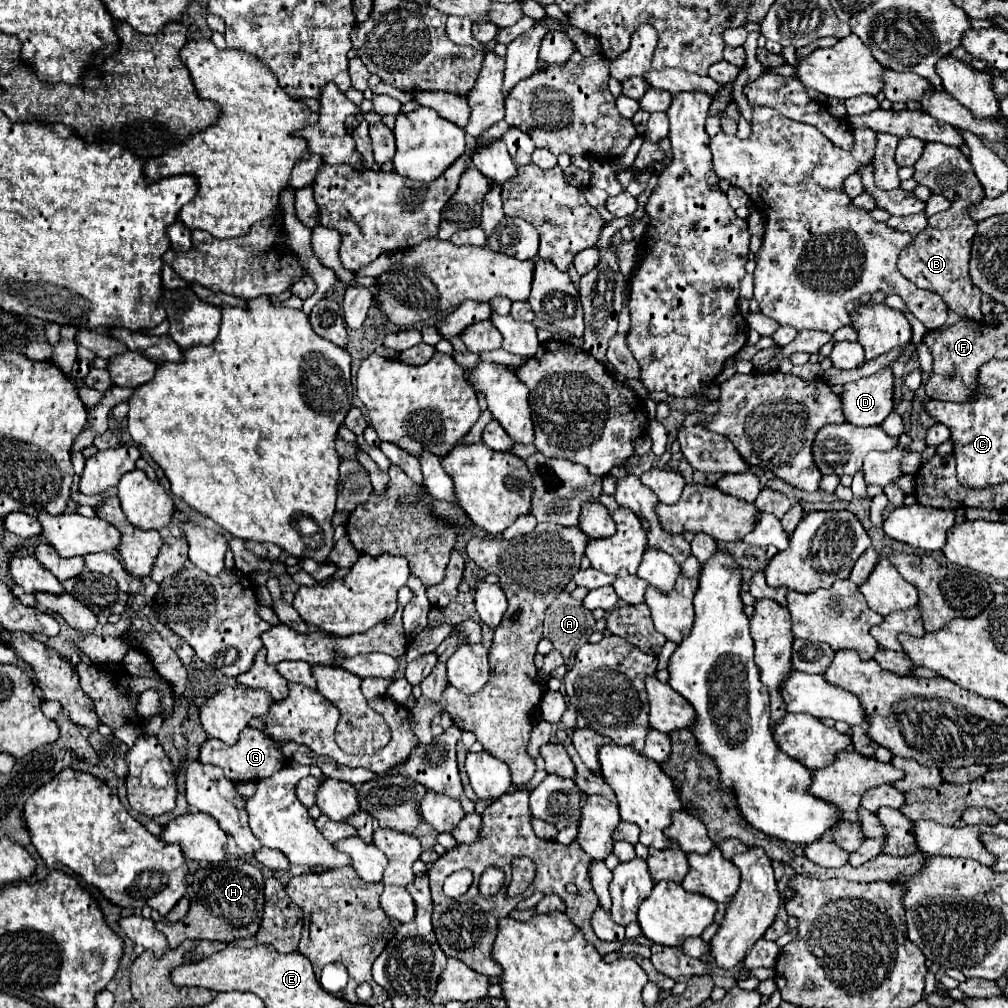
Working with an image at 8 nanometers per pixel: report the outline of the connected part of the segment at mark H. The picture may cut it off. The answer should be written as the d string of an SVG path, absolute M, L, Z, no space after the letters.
M224 860L216 866L198 868L190 888L192 894L188 914L176 924L156 924L156 928L166 934L168 948L180 946L186 938L232 942L258 934L264 908L264 878L258 866L242 860Z

